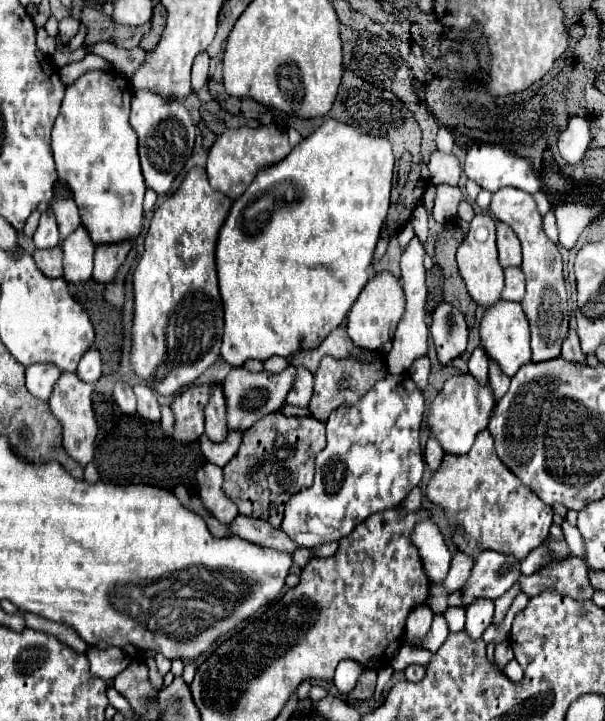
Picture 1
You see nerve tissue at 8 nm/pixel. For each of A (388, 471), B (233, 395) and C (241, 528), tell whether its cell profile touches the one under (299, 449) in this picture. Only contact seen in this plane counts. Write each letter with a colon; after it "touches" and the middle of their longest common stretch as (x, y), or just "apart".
A: touches (313, 476)
B: touches (261, 417)
C: touches (261, 519)

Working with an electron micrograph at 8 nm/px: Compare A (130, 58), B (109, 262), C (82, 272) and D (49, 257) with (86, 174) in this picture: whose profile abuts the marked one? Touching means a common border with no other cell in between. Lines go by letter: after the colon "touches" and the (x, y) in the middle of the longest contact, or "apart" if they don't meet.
A: touches (120, 74)
B: touches (114, 243)
C: touches (88, 234)
D: apart

